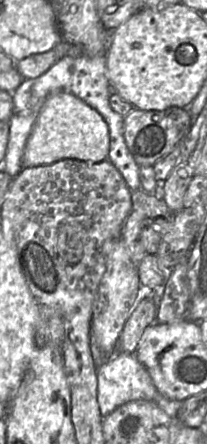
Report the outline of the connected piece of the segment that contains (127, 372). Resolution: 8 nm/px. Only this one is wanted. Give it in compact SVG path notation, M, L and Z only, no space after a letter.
M118 353L97 369L97 401L103 418L116 408L131 401L144 400L156 403L169 416L177 417L183 401L169 399L158 392L148 371L138 361L135 353Z

